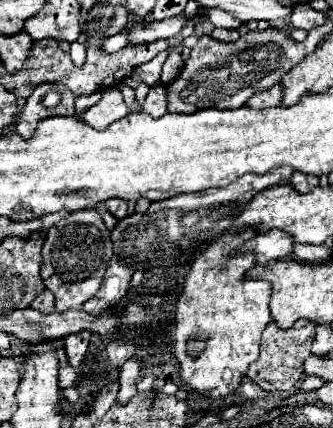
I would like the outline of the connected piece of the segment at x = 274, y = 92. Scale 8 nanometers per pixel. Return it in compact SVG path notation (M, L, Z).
M275 84L259 94L255 94L247 106L251 108L271 108L271 106L279 106L281 104L281 96L283 96L283 90L281 90L281 84Z

